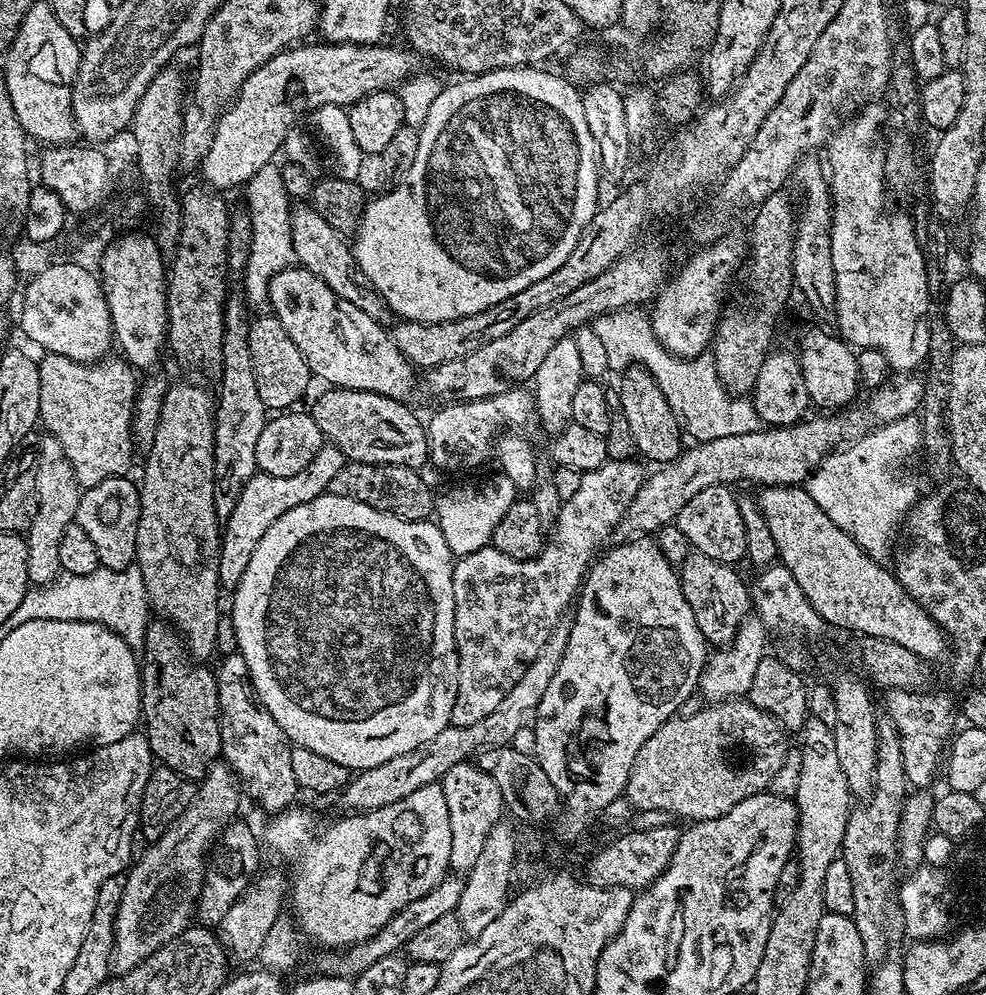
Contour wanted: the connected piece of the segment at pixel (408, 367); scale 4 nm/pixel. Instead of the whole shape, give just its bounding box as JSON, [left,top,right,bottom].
[268,266,417,401]

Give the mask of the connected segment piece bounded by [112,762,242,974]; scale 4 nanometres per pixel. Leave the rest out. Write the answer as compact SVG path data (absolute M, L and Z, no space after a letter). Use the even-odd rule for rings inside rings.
M223 762L213 764L199 781L184 812L159 838L151 841L140 859L131 865L114 926L113 973L134 970L134 966L150 958L154 950L190 927L204 884L206 861L213 851L214 841L237 819L240 796L242 800L242 789L235 772Z

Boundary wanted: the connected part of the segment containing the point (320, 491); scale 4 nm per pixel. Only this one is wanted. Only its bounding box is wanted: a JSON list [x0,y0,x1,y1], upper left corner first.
[218,442,346,590]

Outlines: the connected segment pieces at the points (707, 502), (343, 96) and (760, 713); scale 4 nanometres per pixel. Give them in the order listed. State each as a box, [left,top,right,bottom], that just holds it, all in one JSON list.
[[674,484,747,565],[198,43,417,189],[624,698,790,822]]

